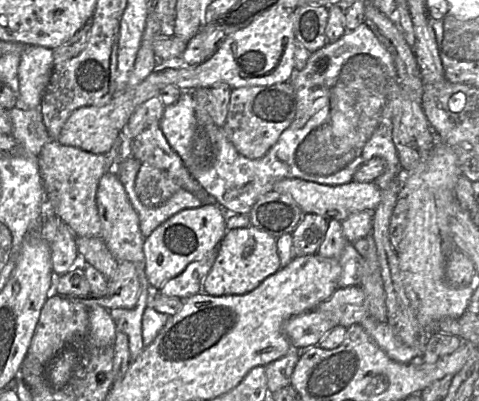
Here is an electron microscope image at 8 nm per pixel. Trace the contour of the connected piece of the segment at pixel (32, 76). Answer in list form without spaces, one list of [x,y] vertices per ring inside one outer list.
[[[27,46],[20,54],[18,67],[19,97],[16,107],[31,110],[41,106],[42,98],[55,66],[53,50]]]

